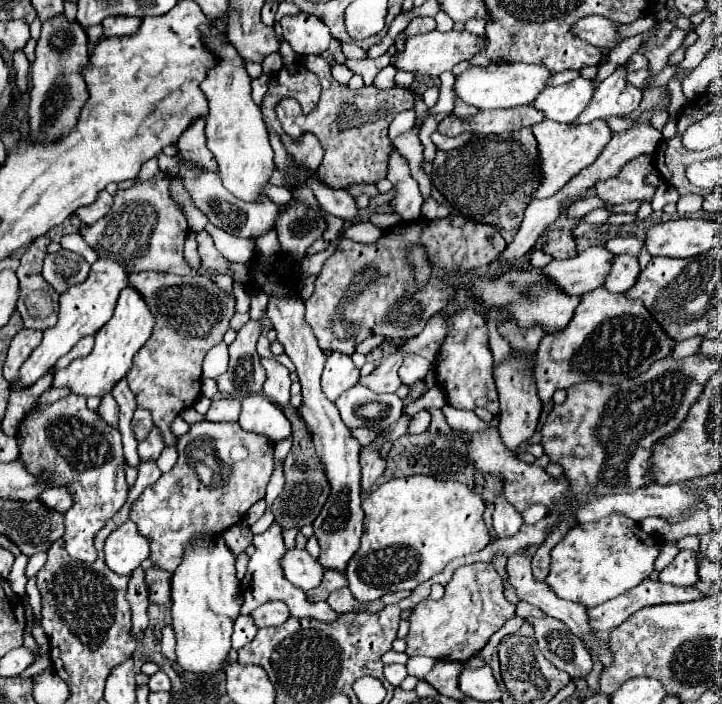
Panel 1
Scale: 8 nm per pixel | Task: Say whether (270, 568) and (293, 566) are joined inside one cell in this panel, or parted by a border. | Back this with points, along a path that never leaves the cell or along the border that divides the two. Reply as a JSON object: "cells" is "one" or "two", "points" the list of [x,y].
{"cells":"two","points":[[287,550],[282,560],[284,576],[294,586],[301,588],[301,591],[306,593]]}

